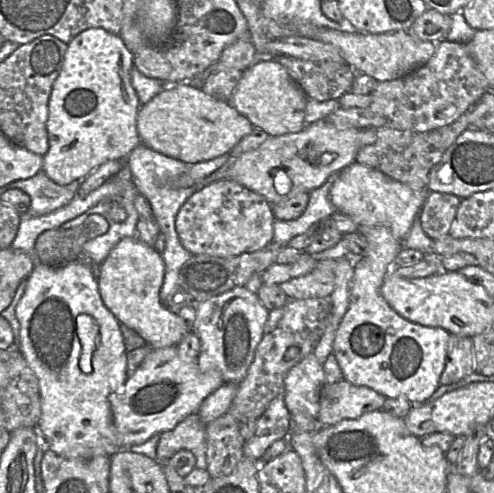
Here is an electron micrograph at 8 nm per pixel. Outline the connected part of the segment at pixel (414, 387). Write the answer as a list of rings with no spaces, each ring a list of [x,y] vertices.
[[[357,162],[349,164],[337,173],[329,192],[329,198],[337,211],[352,218],[357,232],[364,236],[368,244],[365,255],[352,256],[354,278],[350,305],[337,329],[332,353],[348,382],[367,386],[387,398],[405,398],[412,404],[425,403],[440,385],[439,379],[446,363],[450,333],[440,327],[426,327],[403,318],[382,297],[381,287],[396,256],[402,250],[403,241],[428,193],[427,188],[412,189],[375,168]]]

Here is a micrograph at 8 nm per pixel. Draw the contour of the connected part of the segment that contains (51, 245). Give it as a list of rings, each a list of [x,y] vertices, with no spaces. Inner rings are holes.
[[[90,215],[81,225],[63,229],[58,227],[41,233],[35,243],[38,263],[57,267],[82,258],[84,243],[106,233],[108,223],[103,216]]]

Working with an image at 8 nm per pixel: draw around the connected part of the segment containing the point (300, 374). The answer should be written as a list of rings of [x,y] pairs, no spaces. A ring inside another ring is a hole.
[[[314,352],[293,366],[285,377],[284,400],[291,418],[297,413],[318,419],[320,393],[326,384],[323,364]]]

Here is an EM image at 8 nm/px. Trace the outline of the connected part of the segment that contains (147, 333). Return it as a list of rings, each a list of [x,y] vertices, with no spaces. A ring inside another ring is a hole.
[[[125,237],[100,264],[98,287],[106,307],[117,320],[135,330],[152,348],[177,345],[192,327],[163,305],[160,291],[164,282],[165,263],[159,252],[135,237]]]

